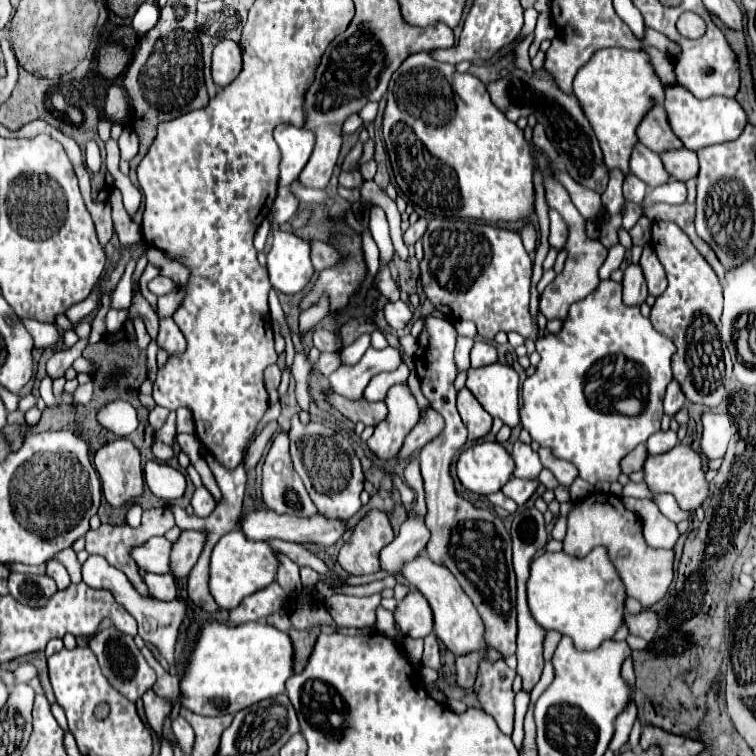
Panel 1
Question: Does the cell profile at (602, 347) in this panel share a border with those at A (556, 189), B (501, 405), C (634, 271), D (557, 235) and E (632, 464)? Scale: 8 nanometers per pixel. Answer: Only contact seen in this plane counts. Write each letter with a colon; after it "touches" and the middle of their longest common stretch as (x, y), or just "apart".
A: touches (580, 300)
B: touches (519, 415)
C: touches (623, 299)
D: apart
E: touches (626, 455)

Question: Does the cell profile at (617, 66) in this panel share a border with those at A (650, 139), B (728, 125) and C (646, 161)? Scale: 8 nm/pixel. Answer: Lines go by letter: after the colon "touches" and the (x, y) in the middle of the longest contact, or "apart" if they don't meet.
A: touches (642, 118)
B: touches (664, 94)
C: touches (629, 157)

